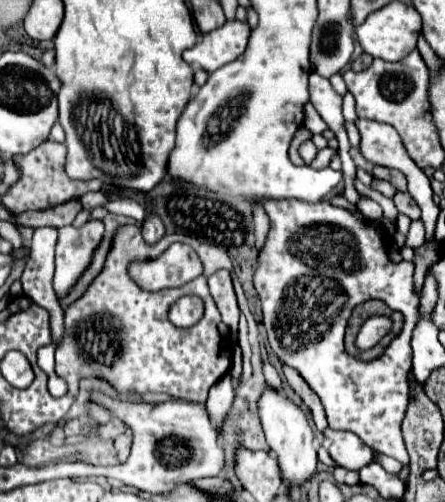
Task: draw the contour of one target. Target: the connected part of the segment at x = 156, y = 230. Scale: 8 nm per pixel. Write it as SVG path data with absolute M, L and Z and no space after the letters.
M148 216L146 222L142 224L142 236L146 244L156 244L164 236L164 224L160 222L158 216Z

